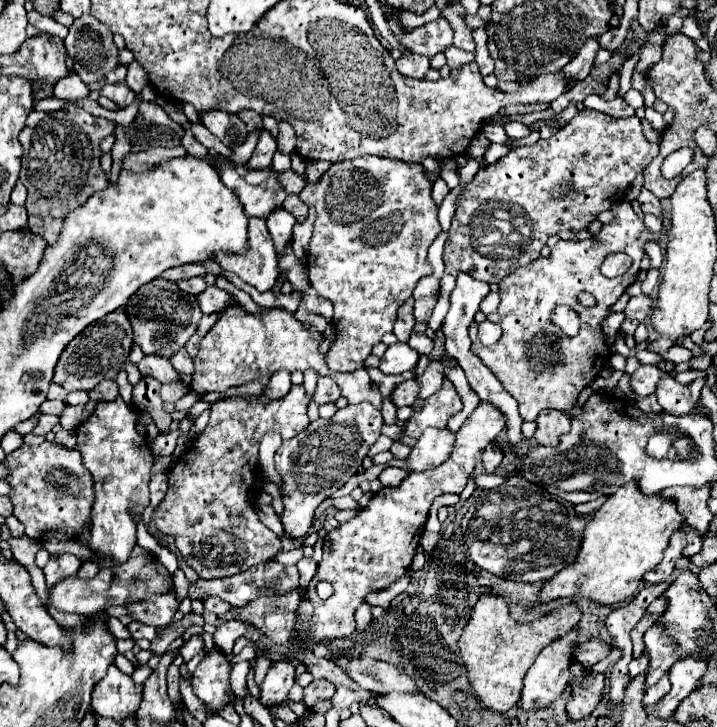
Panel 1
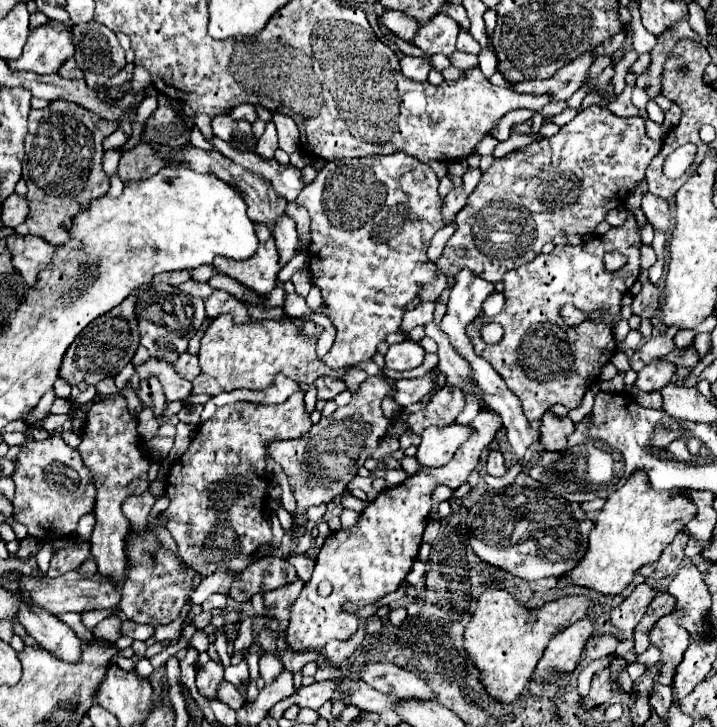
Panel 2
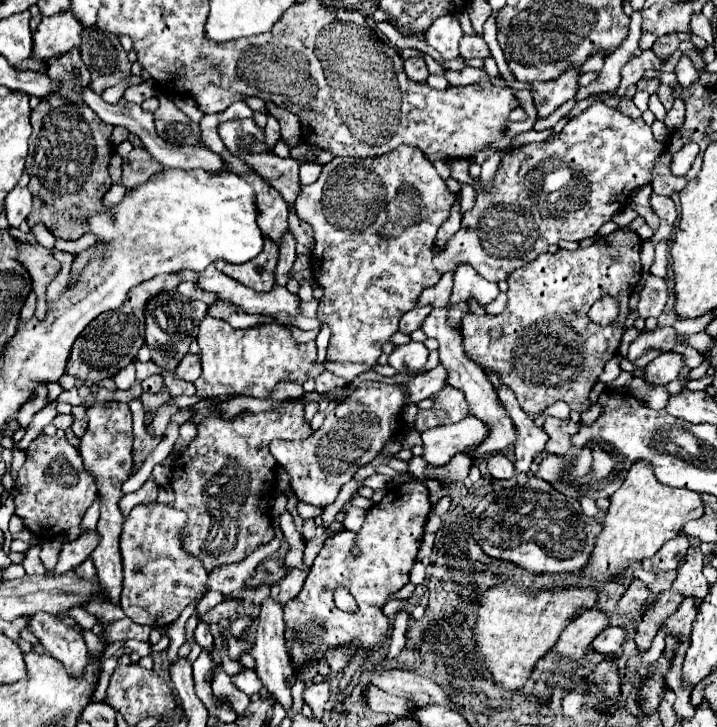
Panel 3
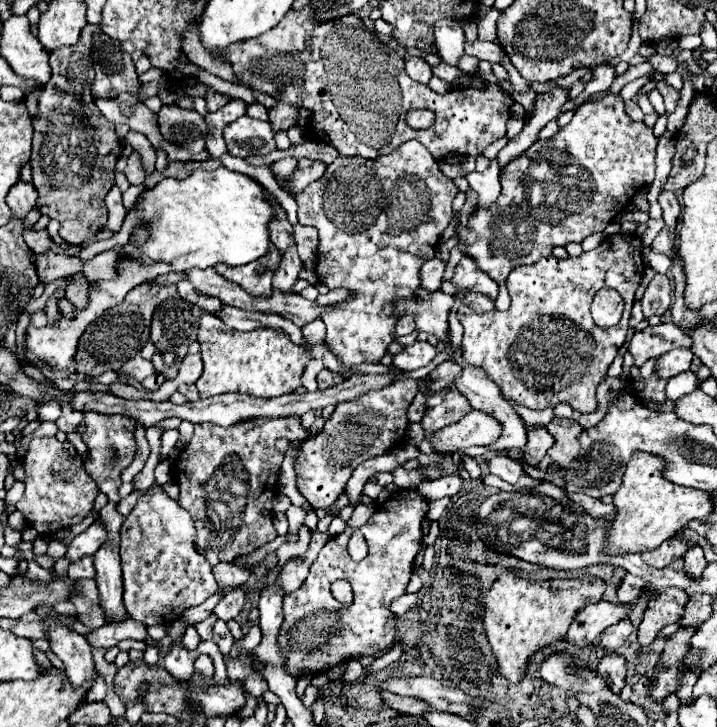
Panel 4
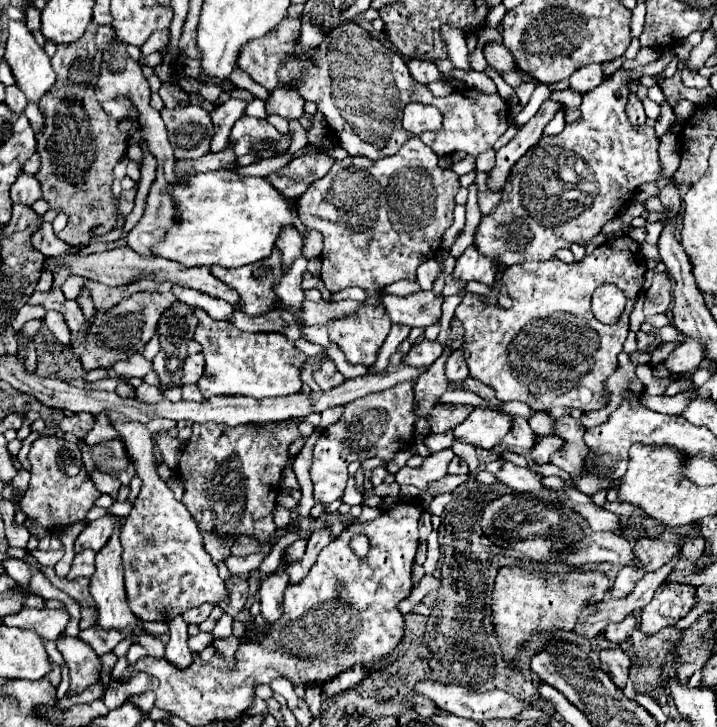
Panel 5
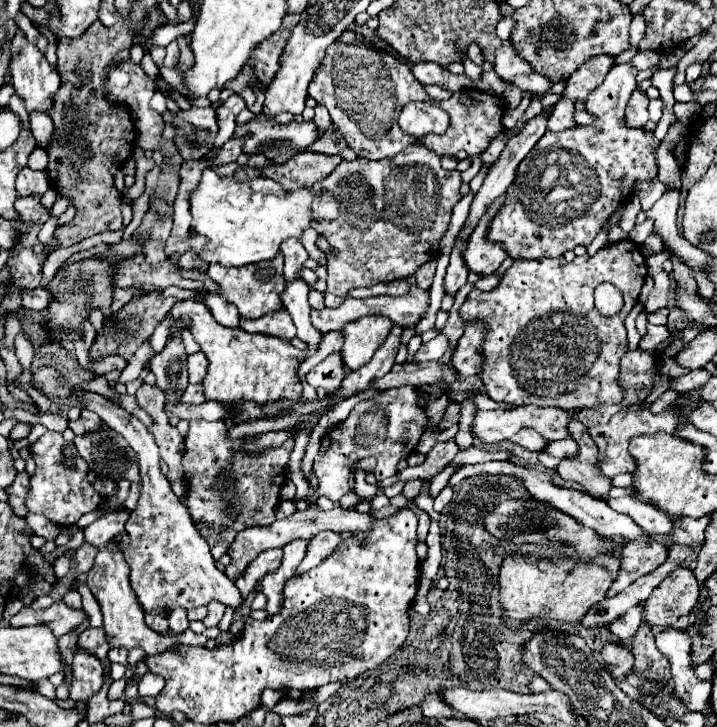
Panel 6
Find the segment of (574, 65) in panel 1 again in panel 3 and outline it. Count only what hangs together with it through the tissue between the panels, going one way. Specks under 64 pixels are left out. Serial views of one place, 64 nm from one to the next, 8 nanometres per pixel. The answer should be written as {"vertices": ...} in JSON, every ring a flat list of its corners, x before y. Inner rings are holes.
{"vertices":[[570,66,554,80,530,84,530,92,536,102,538,118,546,118,548,114,552,114,558,106,568,102,578,92,580,74,582,74,582,66]]}

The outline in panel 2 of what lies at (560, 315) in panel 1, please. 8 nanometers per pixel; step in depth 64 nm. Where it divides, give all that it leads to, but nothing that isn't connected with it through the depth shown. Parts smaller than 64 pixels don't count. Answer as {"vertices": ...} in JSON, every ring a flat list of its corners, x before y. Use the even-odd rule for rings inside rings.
{"vertices":[[564,304,564,308,560,310,560,316,564,318,564,324,566,324,568,328,574,328,574,326,578,326,578,324,584,320,584,314,578,312,572,304]]}

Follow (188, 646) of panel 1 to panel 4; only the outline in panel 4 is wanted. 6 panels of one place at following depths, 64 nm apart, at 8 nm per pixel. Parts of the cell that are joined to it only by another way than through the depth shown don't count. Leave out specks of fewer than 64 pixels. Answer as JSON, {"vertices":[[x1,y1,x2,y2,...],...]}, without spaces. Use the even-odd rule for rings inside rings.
{"vertices":[[210,616,204,622,196,624,196,632,198,632,200,640,212,640,212,628,214,628,214,624,216,624,216,616]]}

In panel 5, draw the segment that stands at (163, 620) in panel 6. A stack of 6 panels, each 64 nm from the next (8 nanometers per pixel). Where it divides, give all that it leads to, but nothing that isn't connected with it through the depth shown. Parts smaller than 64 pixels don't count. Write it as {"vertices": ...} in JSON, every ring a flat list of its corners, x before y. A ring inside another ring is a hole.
{"vertices":[[142,622,143,629,154,636,168,634,169,628,165,622]]}

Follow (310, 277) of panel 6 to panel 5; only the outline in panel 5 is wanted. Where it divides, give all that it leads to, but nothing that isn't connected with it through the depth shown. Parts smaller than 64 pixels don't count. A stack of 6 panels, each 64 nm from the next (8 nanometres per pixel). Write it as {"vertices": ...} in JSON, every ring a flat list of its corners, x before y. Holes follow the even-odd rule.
{"vertices":[[286,226,286,228,280,230,278,240,276,240,276,246,282,252,284,268,288,268,288,264,292,264,292,260,296,260,296,258,302,256,302,236,292,226]]}

